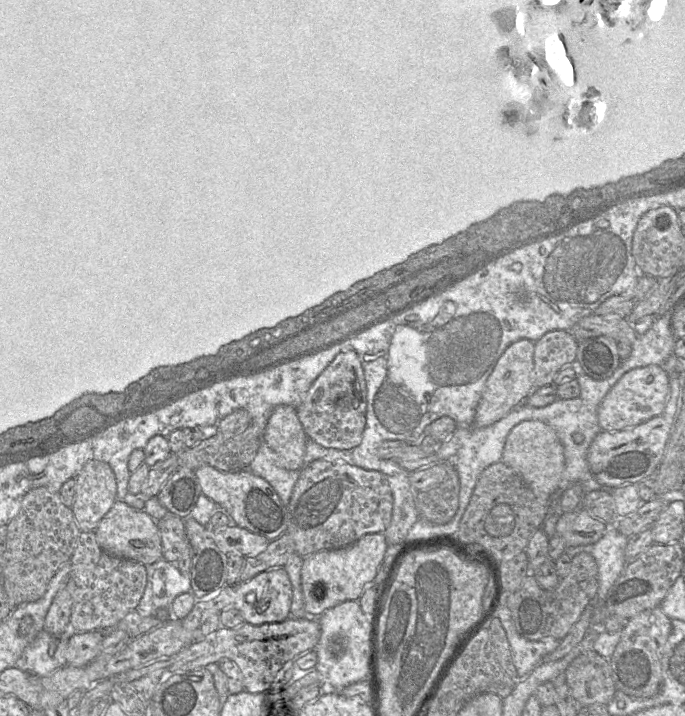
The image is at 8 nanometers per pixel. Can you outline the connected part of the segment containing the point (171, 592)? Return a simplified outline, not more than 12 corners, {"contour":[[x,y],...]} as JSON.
{"contour":[[164,558],[146,565],[146,588],[135,610],[169,610],[191,591],[189,576]]}

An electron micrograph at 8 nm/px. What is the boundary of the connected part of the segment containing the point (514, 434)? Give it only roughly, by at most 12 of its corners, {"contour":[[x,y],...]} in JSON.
{"contour":[[524,420],[502,461],[540,497],[555,496],[565,465],[554,429]]}

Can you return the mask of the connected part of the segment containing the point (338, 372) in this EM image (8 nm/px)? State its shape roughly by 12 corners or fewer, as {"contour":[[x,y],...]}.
{"contour":[[337,355],[296,411],[307,439],[357,447],[366,428],[364,371]]}

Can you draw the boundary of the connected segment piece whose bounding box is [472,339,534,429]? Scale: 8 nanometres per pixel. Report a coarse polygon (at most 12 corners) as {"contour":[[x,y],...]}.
{"contour":[[534,343],[506,348],[472,427],[490,426],[533,391]]}

